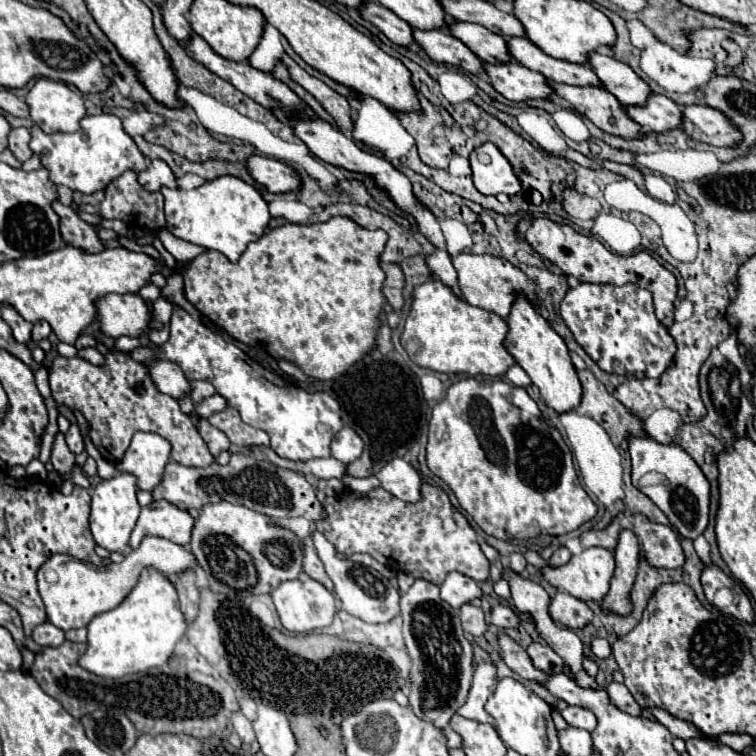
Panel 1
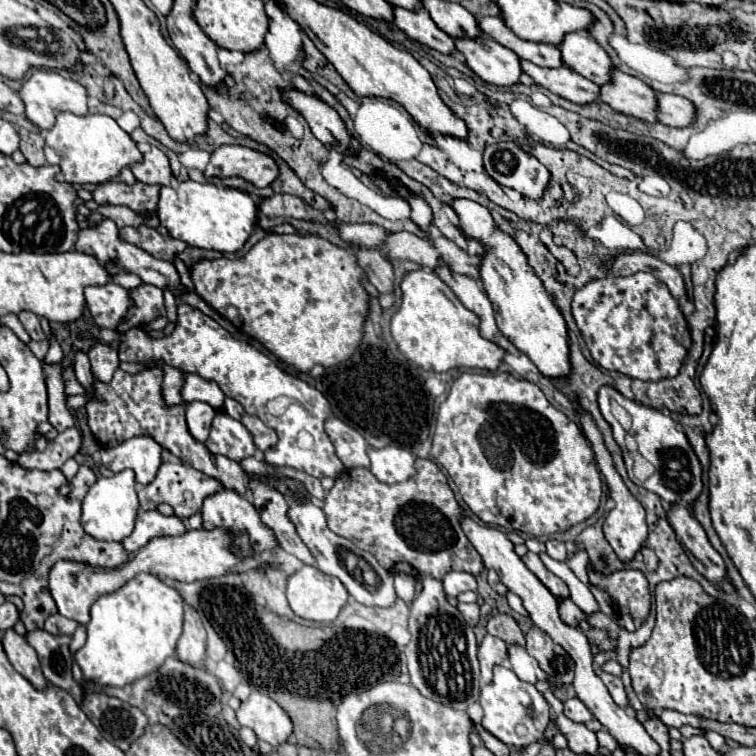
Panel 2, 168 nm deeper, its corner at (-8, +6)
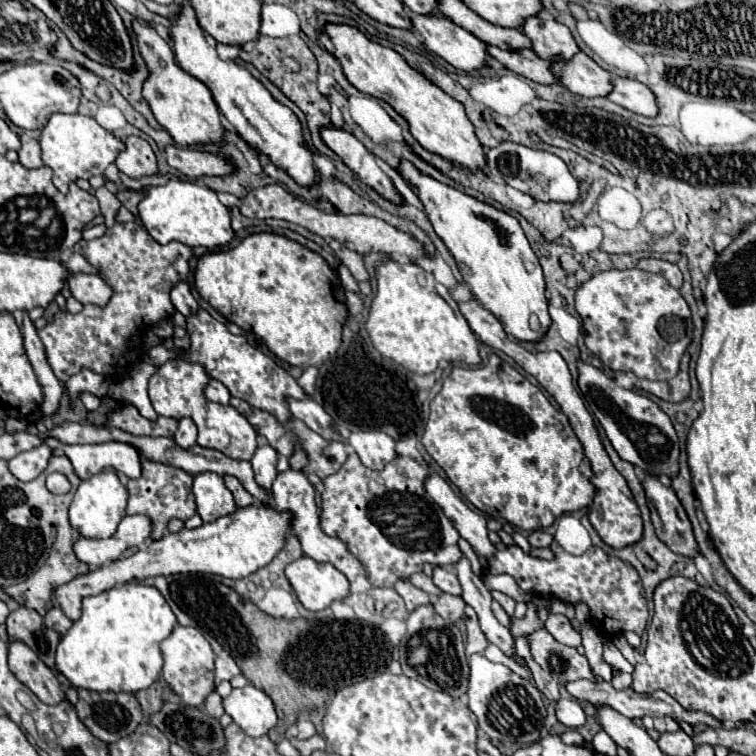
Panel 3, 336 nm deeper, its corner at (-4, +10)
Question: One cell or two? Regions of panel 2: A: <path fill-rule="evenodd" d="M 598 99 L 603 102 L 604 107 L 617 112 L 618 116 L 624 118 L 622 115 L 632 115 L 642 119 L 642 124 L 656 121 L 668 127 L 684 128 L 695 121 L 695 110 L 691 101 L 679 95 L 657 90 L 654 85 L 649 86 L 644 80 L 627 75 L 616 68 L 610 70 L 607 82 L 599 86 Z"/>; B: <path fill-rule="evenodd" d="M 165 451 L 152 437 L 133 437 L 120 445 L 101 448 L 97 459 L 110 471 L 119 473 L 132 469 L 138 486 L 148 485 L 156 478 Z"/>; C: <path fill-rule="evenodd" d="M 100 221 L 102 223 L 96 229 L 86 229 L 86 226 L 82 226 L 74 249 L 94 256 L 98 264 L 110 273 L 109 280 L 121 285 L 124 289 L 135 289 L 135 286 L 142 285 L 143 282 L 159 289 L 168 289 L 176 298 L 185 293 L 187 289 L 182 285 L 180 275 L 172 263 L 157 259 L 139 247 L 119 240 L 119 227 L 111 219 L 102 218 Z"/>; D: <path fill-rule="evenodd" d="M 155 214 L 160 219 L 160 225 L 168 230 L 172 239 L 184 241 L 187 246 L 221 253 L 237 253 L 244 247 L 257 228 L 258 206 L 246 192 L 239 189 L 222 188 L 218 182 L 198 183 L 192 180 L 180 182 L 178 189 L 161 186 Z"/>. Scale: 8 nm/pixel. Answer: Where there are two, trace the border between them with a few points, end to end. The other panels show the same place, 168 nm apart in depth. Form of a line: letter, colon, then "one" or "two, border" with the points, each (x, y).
A: two, border (657, 90), (654, 93), (655, 120)
B: one
C: two, border (110, 273), (117, 270), (128, 270), (133, 272), (142, 281)
D: one

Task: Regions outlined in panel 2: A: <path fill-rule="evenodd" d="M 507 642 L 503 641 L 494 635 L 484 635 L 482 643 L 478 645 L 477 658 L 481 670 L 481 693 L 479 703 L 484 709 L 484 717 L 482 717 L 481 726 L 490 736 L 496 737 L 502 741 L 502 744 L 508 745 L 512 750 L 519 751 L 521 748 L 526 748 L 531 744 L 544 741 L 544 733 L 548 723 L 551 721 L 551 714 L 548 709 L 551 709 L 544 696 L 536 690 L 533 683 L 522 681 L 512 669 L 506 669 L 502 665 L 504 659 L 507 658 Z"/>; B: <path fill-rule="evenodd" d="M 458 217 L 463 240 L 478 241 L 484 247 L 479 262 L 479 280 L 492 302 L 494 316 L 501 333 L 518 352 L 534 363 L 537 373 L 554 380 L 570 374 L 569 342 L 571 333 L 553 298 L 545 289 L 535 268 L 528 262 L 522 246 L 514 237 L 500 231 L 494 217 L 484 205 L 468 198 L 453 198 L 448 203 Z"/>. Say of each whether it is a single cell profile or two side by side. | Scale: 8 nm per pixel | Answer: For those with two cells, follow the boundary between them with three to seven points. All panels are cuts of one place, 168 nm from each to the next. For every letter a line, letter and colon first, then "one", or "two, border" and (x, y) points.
A: two, border (501, 664), (497, 664), (492, 669), (490, 680), (482, 685)
B: one

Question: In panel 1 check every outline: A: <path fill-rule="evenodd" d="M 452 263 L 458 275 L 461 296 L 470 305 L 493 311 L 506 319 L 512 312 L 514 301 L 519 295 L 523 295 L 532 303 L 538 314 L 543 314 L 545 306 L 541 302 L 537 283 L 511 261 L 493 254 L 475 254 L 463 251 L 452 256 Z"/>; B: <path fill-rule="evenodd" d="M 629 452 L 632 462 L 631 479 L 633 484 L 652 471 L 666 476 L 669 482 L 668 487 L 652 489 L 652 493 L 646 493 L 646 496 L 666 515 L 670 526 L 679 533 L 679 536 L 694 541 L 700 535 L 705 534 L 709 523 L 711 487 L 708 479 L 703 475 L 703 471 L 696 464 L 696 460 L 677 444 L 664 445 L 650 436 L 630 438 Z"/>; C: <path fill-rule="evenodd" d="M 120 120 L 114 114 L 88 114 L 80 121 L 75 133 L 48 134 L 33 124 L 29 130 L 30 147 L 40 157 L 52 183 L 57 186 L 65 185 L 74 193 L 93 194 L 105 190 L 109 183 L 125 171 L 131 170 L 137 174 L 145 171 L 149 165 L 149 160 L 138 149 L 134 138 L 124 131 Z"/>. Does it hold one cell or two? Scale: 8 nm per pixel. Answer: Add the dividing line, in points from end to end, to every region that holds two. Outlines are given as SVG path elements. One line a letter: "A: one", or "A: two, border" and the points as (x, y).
A: one
B: one
C: one

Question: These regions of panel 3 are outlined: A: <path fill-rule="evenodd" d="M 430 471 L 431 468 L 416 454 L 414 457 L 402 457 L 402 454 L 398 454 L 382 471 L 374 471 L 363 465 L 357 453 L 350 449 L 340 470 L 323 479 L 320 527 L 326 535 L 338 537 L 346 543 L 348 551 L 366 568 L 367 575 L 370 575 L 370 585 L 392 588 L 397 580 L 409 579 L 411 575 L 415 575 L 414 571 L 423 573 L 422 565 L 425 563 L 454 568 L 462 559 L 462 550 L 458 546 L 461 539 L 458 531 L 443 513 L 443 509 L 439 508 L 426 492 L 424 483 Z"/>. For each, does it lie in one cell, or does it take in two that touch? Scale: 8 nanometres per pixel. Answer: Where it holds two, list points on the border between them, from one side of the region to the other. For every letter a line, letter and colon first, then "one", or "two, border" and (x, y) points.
A: one

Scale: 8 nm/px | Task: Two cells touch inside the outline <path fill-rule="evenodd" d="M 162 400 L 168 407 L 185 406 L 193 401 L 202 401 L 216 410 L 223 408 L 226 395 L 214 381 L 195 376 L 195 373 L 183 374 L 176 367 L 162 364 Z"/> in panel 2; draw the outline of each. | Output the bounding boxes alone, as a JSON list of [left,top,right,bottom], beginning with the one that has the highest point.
[[162,364,185,407],[181,373,226,410]]

